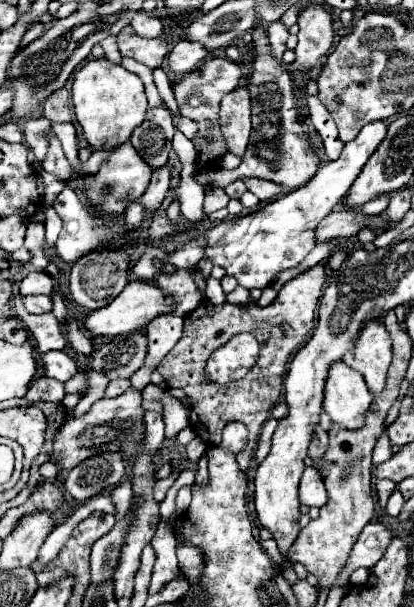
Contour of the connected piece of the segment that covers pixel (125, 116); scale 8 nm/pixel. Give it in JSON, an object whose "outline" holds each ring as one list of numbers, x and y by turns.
{"outline":[[106,57,88,61,74,75,72,103,82,133,92,149,116,149,126,143,132,131,144,121,144,115,148,111,142,79,126,71,122,65,110,63]]}

